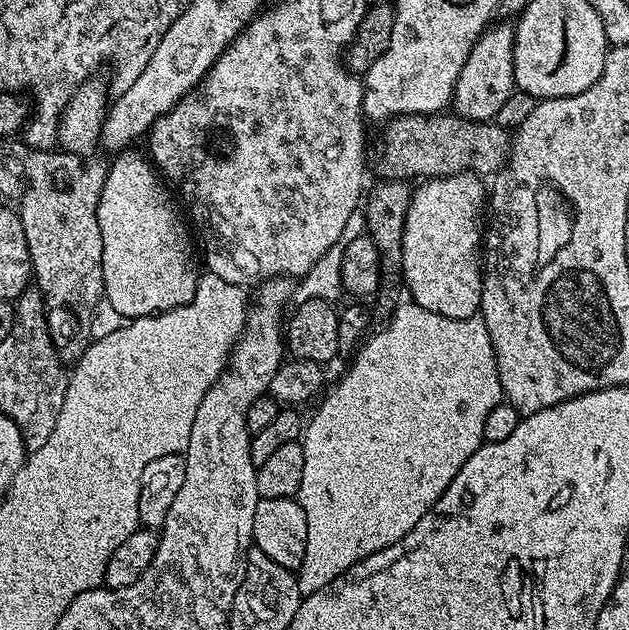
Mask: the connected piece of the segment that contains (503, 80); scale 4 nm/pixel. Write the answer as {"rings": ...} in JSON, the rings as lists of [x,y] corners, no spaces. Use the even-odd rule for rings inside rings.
{"rings":[[[499,21],[483,34],[478,36],[471,44],[471,52],[467,54],[465,65],[455,82],[455,94],[453,96],[453,111],[460,119],[470,119],[473,123],[486,123],[494,120],[495,115],[503,111],[503,106],[511,99],[511,94],[516,94],[515,66],[513,65],[513,45],[515,44],[515,28],[510,22]]]}

